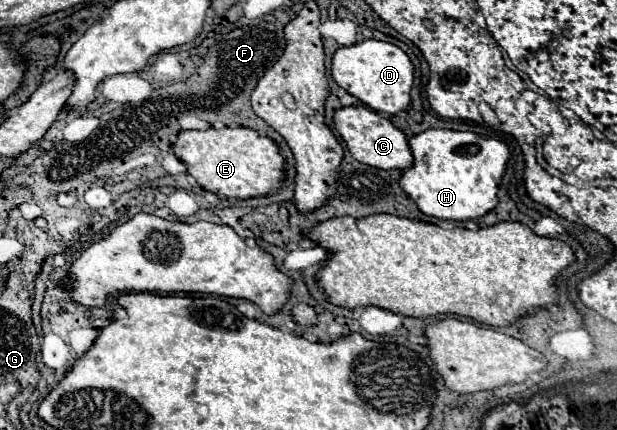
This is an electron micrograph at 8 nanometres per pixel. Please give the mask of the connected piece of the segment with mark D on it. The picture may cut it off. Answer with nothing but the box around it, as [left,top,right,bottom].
[331,40,413,114]

